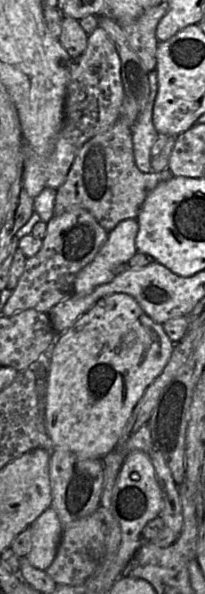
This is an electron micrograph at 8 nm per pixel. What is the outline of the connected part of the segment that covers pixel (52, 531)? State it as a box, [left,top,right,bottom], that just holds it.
[25,507,64,571]

